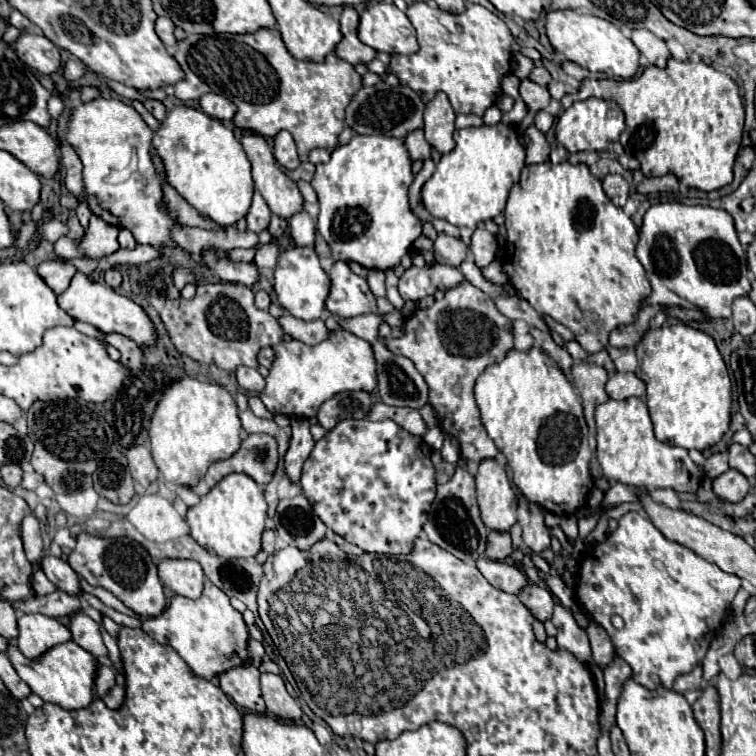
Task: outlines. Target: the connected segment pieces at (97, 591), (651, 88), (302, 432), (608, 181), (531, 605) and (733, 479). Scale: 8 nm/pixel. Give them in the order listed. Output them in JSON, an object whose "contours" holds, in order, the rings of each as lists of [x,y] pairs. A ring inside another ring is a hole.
{"contours":[[[[80,577],[80,586],[84,591],[98,597],[105,605],[123,614],[131,616],[131,610],[128,609],[117,597],[115,597],[109,591],[101,587],[94,587],[89,585],[82,577]]],[[[669,58],[665,68],[649,66],[637,78],[619,81],[585,79],[575,95],[566,95],[561,99],[561,107],[566,110],[573,102],[590,97],[612,100],[621,106],[627,128],[623,130],[619,142],[627,154],[633,154],[639,160],[641,172],[645,176],[675,174],[683,186],[703,192],[717,190],[733,180],[733,162],[743,136],[743,100],[735,80],[723,72],[717,72],[711,64],[691,60],[679,62]]],[[[291,418],[291,430],[293,430],[293,436],[289,442],[289,450],[285,454],[283,468],[285,468],[285,476],[291,480],[291,484],[299,486],[303,462],[311,454],[315,440],[309,434],[309,420],[307,418]]],[[[607,174],[603,178],[603,190],[615,206],[625,206],[631,192],[631,184],[621,174]]],[[[527,584],[519,594],[517,598],[523,602],[523,606],[541,622],[549,620],[551,618],[551,612],[553,612],[553,596],[547,588],[541,588],[537,584]]],[[[729,468],[721,476],[713,478],[713,492],[721,500],[725,500],[729,504],[737,504],[747,496],[749,482],[747,482],[747,478],[743,474]]]]}

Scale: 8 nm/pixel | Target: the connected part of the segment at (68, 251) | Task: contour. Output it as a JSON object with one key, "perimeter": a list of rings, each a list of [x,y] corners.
{"perimeter":[[[91,216],[83,238],[79,242],[71,240],[69,236],[59,238],[55,242],[55,254],[65,260],[73,260],[73,258],[101,260],[119,250],[117,232],[119,232],[117,226],[107,224],[99,216]]]}

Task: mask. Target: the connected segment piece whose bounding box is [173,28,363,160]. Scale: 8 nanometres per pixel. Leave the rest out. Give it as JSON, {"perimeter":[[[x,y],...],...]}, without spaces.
{"perimeter":[[[261,28],[251,34],[191,34],[177,42],[175,60],[185,72],[185,78],[173,86],[179,100],[199,100],[207,92],[225,96],[237,104],[241,130],[261,136],[289,130],[301,160],[307,160],[313,148],[333,150],[337,146],[337,136],[345,124],[345,106],[363,86],[355,68],[335,54],[329,54],[325,62],[293,58],[275,28]]]}

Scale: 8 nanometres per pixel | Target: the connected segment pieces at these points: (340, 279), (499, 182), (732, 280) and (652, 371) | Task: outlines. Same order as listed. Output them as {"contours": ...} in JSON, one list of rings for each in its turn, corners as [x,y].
{"contours":[[[[335,262],[331,272],[331,292],[327,296],[327,310],[341,318],[353,318],[367,312],[377,312],[375,296],[367,280],[351,272],[345,262]]],[[[479,126],[479,128],[463,128],[453,134],[455,148],[449,154],[443,154],[433,176],[423,184],[421,202],[433,218],[447,220],[453,226],[475,228],[479,222],[491,220],[505,210],[505,202],[509,198],[511,188],[519,182],[521,170],[525,168],[525,146],[521,144],[521,134],[515,126]]],[[[681,202],[653,204],[643,216],[643,226],[639,230],[637,258],[643,264],[653,288],[649,304],[699,308],[701,312],[717,320],[717,318],[731,318],[733,300],[749,294],[751,290],[747,278],[747,256],[737,240],[733,218],[725,210],[715,210],[711,206],[687,206]]],[[[685,324],[661,326],[647,330],[635,352],[639,360],[635,374],[647,386],[655,436],[665,444],[687,450],[705,450],[719,442],[731,418],[731,380],[715,340]]]]}

